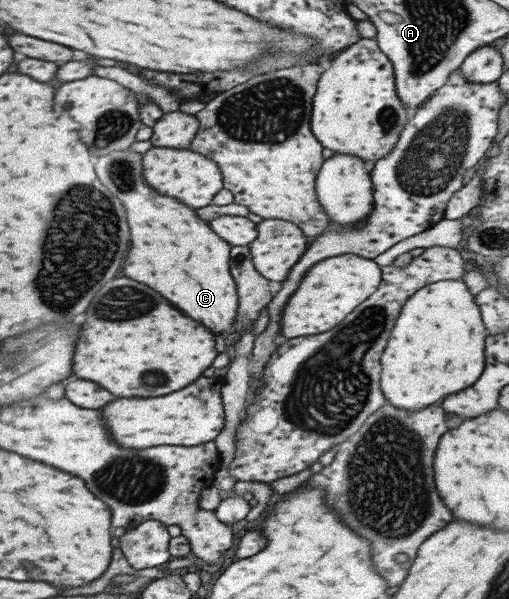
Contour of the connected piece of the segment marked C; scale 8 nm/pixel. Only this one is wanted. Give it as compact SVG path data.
M128 147L125 150L113 150L109 154L99 156L95 164L95 174L99 182L117 200L121 200L127 210L131 246L129 246L129 252L123 264L123 276L157 290L175 308L179 308L191 320L203 324L209 332L227 334L232 330L231 326L234 326L235 314L237 314L237 290L235 290L235 282L229 276L229 268L227 268L229 244L217 238L217 234L213 234L209 226L203 220L199 220L191 208L181 206L181 202L177 202L171 196L169 198L159 196L157 192L149 190L149 186L145 186L143 176L141 176L141 155Z

